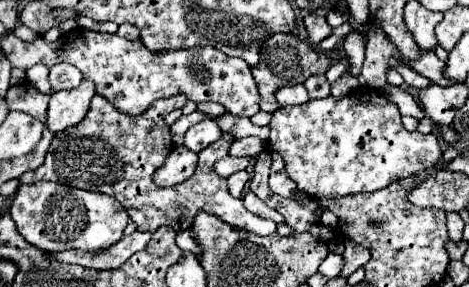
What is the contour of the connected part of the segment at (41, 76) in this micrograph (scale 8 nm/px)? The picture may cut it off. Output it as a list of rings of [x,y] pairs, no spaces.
[[[33,65],[31,69],[27,69],[27,77],[29,81],[39,89],[39,91],[45,91],[45,93],[53,93],[53,89],[49,87],[49,69],[47,67],[41,67],[41,65]]]

